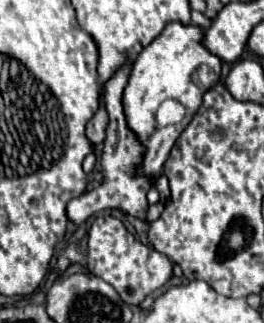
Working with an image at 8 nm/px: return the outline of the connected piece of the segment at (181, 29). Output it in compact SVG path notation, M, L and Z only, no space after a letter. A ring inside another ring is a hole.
M171 22L133 62L133 70L131 70L129 82L125 86L125 92L123 92L123 108L125 108L125 116L127 116L127 126L147 146L147 154L145 154L143 166L139 168L139 174L145 174L151 178L159 176L163 162L167 160L169 150L173 148L173 142L179 138L181 130L185 130L185 126L191 122L193 114L199 110L201 98L203 98L205 90L209 90L209 86L203 86L197 80L197 70L201 66L207 66L207 70L215 76L215 82L221 76L221 64L223 62L205 48L203 38L205 38L203 26ZM169 98L179 100L185 106L187 114L175 126L157 128L155 112L161 106L161 102L169 100Z

